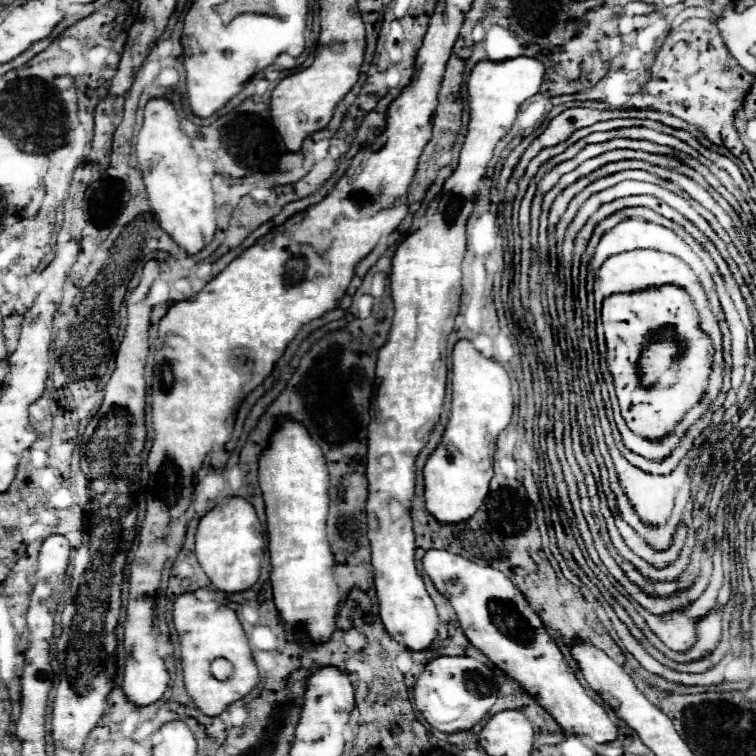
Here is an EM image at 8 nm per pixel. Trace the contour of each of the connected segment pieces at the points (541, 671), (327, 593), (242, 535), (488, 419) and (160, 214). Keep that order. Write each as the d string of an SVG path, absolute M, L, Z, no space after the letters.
M427 551L423 567L437 591L445 595L463 627L467 639L487 655L499 669L515 679L535 701L571 735L589 735L595 743L617 739L617 727L607 711L587 695L565 661L557 643L553 643L539 615L529 607L523 593L493 567L481 567L449 551Z
M281 421L269 449L259 459L259 485L267 509L271 585L275 605L287 625L303 623L313 641L329 639L335 629L339 591L333 577L333 553L325 533L329 507L329 473L321 447L295 421Z
M229 497L217 507L213 507L199 521L195 555L205 575L219 591L243 593L251 589L259 579L263 545L265 545L265 535L253 505L243 497Z
M467 339L459 341L453 349L451 389L451 419L441 445L427 459L423 469L427 511L439 523L463 523L477 513L489 493L489 481L493 477L495 441L513 415L511 381L507 371L499 363L483 357Z
M151 99L145 105L145 121L137 139L137 159L151 213L157 217L159 227L189 255L199 253L213 241L215 233L211 179L201 173L191 141L181 133L177 111L169 99Z

